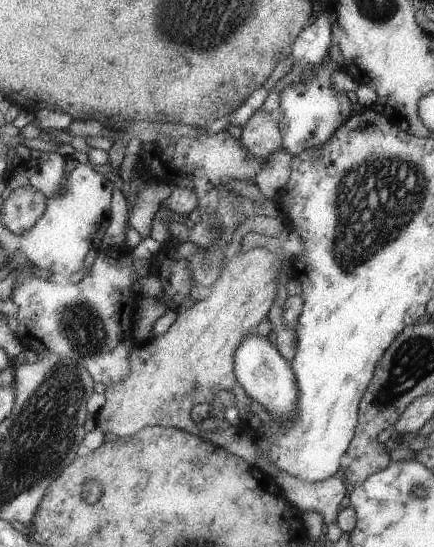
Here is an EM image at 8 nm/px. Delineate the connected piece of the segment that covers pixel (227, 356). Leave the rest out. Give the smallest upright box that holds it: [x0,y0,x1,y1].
[95,247,292,437]

